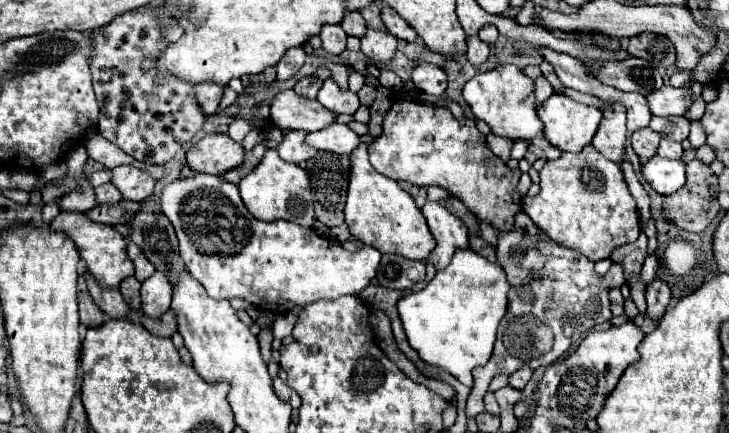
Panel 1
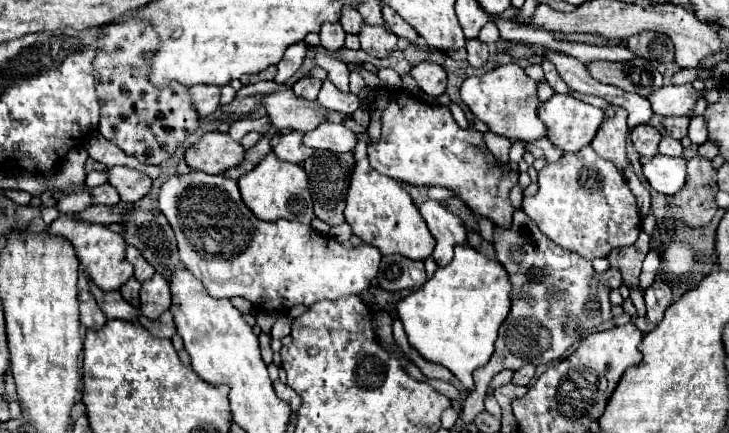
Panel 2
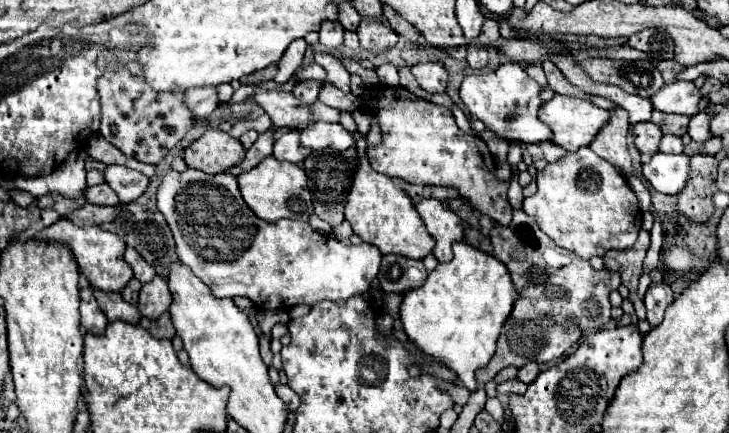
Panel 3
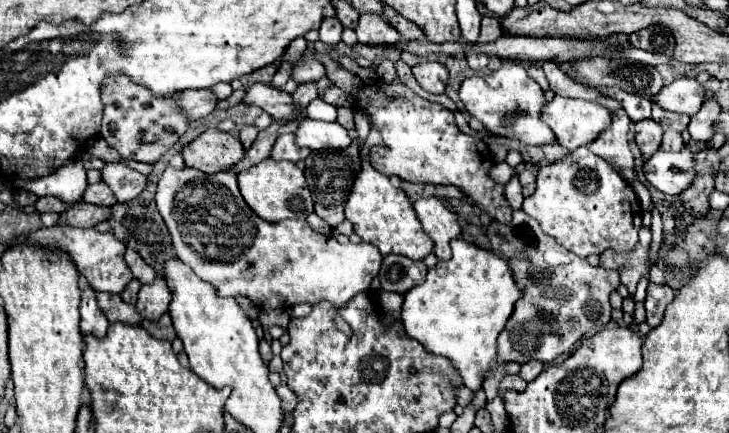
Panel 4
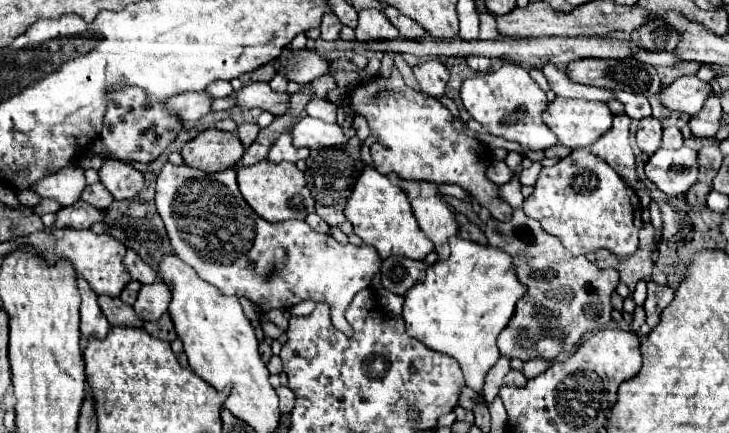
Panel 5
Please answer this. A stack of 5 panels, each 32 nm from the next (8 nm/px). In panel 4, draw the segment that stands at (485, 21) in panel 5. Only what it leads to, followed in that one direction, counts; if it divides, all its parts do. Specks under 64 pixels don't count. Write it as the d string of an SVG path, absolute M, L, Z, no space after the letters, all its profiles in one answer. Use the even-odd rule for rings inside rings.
M484 16L482 18L482 28L480 28L480 36L478 36L478 42L494 42L496 38L502 36L502 30L500 30L500 22L496 18L490 18L490 16Z

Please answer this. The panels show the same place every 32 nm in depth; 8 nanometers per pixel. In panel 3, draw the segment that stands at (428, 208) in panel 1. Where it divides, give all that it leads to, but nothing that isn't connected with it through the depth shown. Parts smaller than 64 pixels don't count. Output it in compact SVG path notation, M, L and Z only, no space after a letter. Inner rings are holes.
M426 198L426 200L418 202L416 210L418 210L420 218L424 220L430 236L436 240L436 248L432 254L436 256L438 262L450 262L452 244L464 240L462 220L452 210L444 208L444 204L440 200L434 200L434 198Z

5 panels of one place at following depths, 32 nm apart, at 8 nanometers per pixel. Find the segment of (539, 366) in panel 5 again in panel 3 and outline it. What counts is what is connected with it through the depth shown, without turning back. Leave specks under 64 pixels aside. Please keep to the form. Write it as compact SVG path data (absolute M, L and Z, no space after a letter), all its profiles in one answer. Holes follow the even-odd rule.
M528 362L526 366L522 366L522 368L518 370L516 380L528 384L528 382L532 382L536 376L538 376L538 364L536 364L536 362Z

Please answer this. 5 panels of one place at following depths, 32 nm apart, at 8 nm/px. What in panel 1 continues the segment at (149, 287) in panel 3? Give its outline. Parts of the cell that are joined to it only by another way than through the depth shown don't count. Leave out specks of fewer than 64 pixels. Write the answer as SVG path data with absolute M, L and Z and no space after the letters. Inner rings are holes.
M154 272L148 280L142 282L142 312L150 318L160 318L170 310L172 302L172 284L162 272Z

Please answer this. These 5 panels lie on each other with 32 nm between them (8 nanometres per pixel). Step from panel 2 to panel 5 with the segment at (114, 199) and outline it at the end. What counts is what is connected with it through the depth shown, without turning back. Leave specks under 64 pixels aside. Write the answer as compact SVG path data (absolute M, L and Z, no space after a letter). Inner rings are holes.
M102 182L86 186L86 190L82 192L82 200L96 206L96 208L108 208L114 202L112 194L106 190L106 186Z

